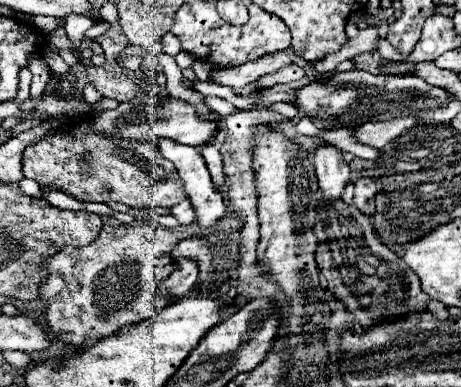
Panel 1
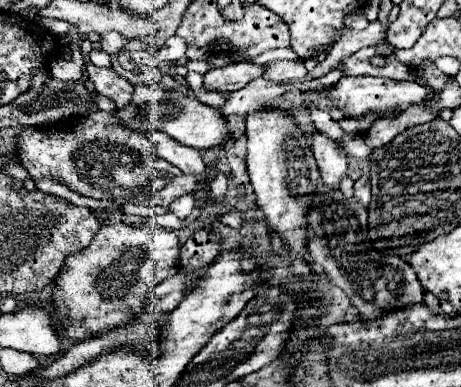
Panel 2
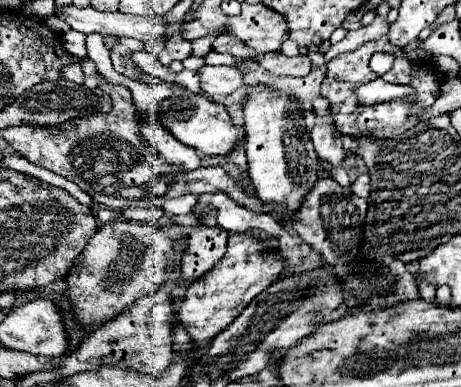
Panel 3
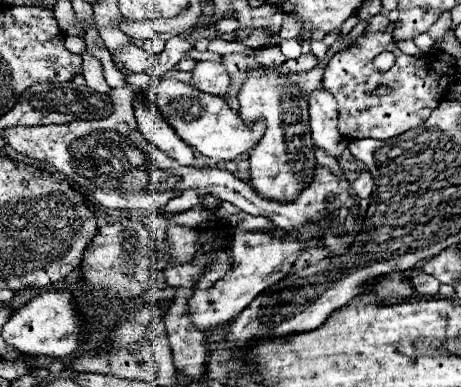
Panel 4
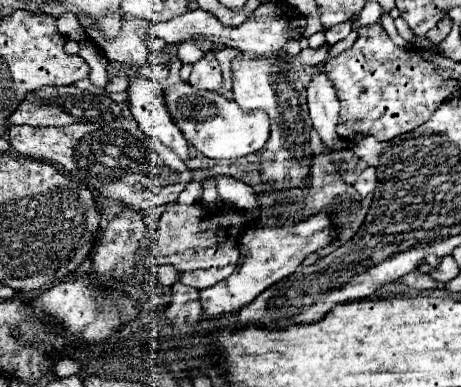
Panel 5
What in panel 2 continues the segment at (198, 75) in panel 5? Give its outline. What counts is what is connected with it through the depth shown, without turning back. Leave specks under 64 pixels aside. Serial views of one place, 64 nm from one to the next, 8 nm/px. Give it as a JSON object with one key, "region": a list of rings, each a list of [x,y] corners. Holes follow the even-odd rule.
{"region":[[[232,62],[228,66],[212,66],[204,74],[204,86],[214,88],[218,92],[234,92],[244,88],[250,80],[260,78],[268,66],[266,64],[252,64],[252,62]]]}

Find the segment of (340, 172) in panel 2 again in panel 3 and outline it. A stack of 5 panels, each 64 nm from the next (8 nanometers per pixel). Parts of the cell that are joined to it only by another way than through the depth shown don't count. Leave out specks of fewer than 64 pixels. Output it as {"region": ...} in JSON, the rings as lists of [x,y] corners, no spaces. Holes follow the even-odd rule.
{"region":[[[322,96],[316,98],[314,102],[314,114],[316,114],[316,124],[312,128],[312,142],[316,148],[316,154],[320,160],[328,162],[330,168],[340,168],[342,160],[346,156],[342,142],[334,134],[334,120],[330,116],[330,102]]]}

